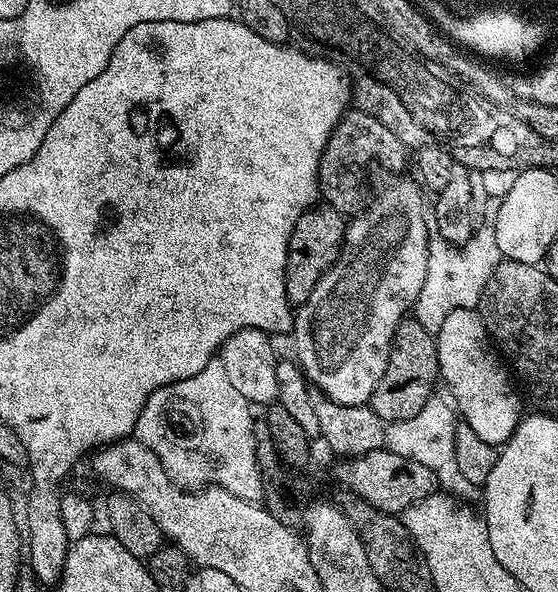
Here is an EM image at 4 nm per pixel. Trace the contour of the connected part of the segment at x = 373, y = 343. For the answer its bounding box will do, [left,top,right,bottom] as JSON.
[293,180,429,406]

